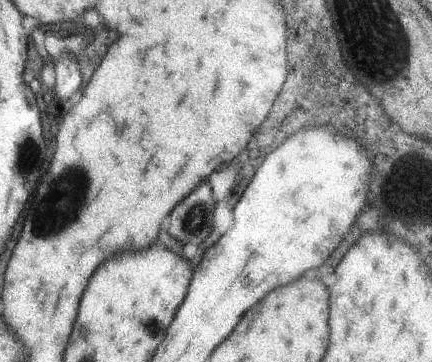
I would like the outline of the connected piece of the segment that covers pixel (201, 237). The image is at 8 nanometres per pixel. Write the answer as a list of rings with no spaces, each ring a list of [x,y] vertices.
[[[202,182],[186,198],[182,198],[170,212],[168,234],[182,245],[209,241],[215,200],[210,184]]]

